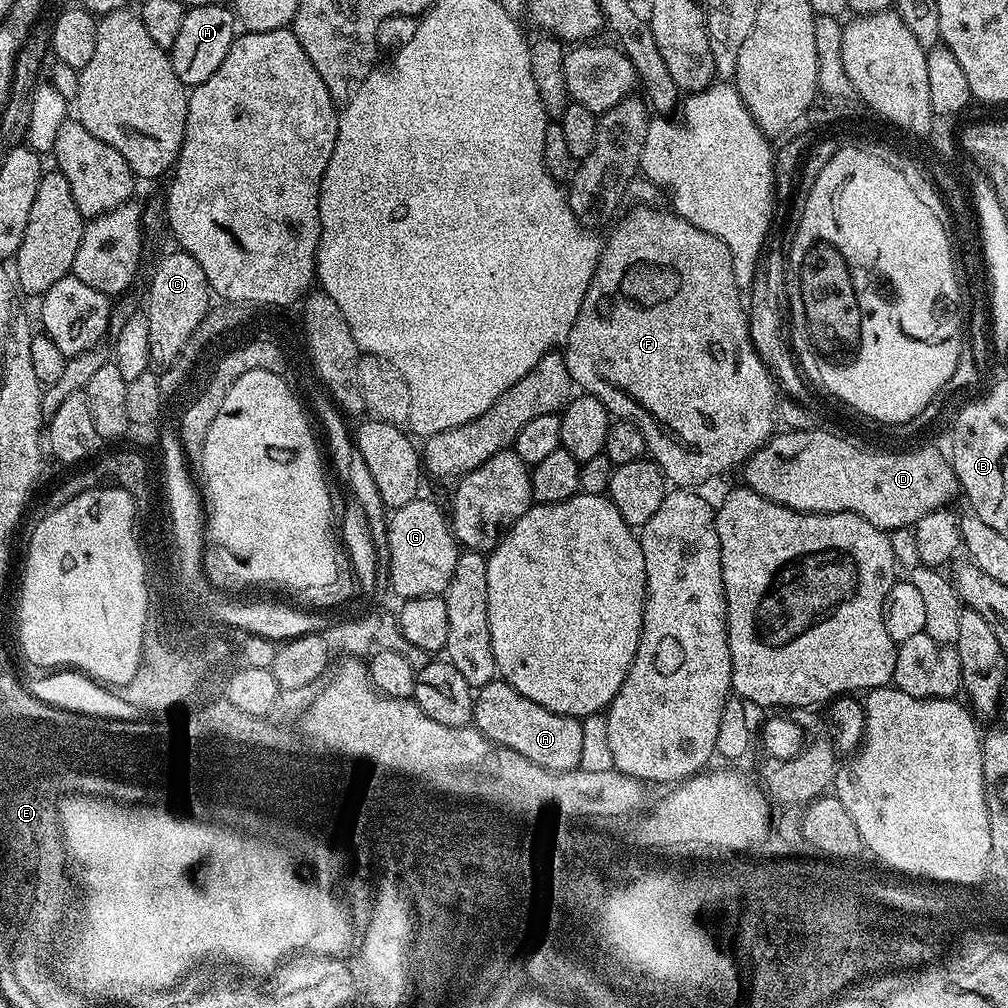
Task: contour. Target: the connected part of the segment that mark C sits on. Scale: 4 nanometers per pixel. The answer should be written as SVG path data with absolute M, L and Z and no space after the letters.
M173 250L168 252L156 264L156 269L152 272L152 281L148 284L148 308L146 307L146 315L150 322L150 358L149 365L153 369L166 369L169 361L176 354L176 349L181 349L187 344L187 340L191 338L199 324L210 309L210 289L206 282L206 274L202 274L202 266L198 266L198 262L194 262L194 258L190 258L190 254Z

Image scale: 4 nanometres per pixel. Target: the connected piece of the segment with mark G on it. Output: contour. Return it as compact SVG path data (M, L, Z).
M417 498L406 502L406 506L391 509L387 517L390 568L389 582L391 591L404 600L413 600L419 596L438 596L450 586L450 578L454 578L454 566L458 563L462 548L456 543L449 517L432 500Z

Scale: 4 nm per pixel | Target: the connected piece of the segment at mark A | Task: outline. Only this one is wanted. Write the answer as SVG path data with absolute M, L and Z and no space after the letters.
M502 678L492 680L475 693L472 701L472 724L483 736L490 738L495 744L501 744L522 754L522 758L530 758L530 762L534 762L546 770L575 772L580 767L582 758L581 721L574 716L563 716L554 710L546 710L546 706L538 706L538 702L530 702L530 698L518 694L518 690L514 690L514 686L510 686Z

